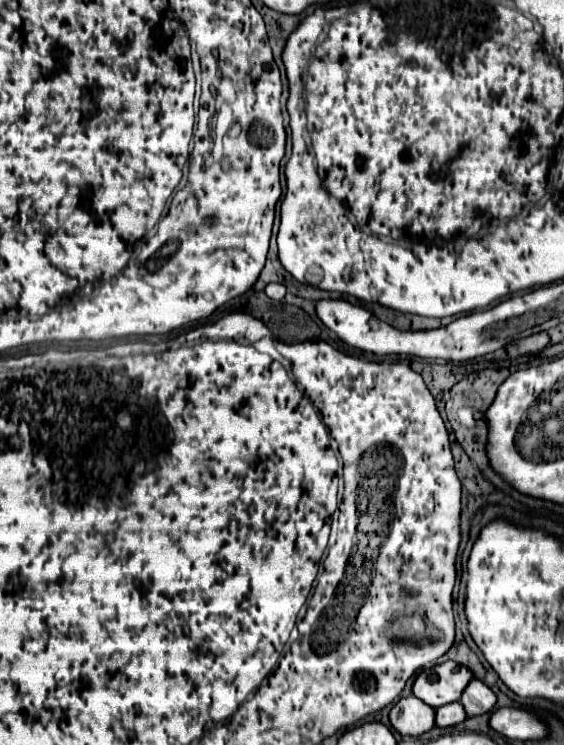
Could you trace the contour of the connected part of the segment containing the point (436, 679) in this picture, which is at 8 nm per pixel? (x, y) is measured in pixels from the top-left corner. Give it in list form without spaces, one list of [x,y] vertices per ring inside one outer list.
[[[445,661],[433,667],[427,667],[419,673],[413,683],[413,695],[425,701],[431,707],[441,707],[453,701],[459,701],[463,689],[473,679],[473,673],[467,665],[457,665],[455,661]]]

